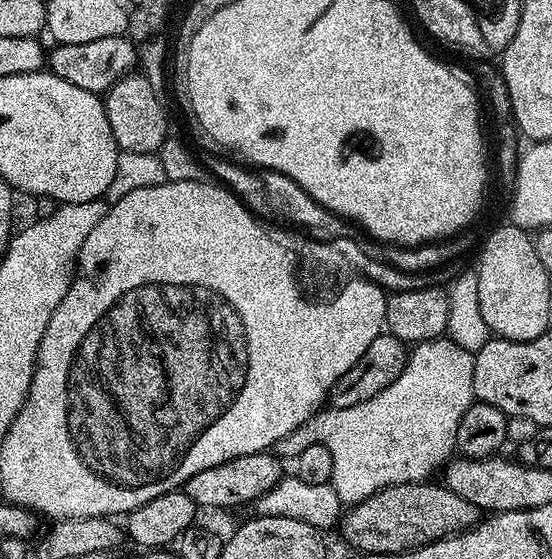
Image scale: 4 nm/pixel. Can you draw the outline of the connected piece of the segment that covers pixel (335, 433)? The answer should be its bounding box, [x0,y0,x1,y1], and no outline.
[274,338,475,506]

